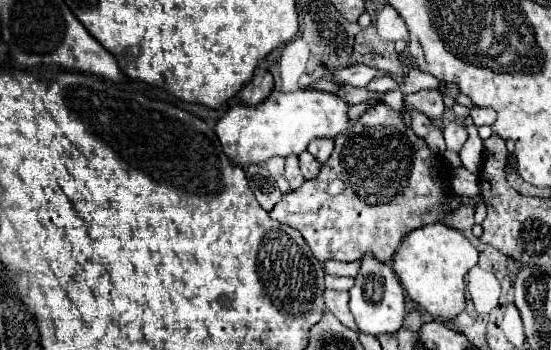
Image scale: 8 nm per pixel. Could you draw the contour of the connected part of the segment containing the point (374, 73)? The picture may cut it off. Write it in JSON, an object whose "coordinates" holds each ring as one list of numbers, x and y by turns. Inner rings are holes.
{"coordinates":[[351,65,351,67,345,67,337,73,333,73,333,81,341,83,343,89,349,89,349,87,367,87,369,81,373,81,375,77,391,77,395,79,397,83,403,83,403,75,391,75,387,71,379,71,379,69,373,69,373,67,367,67,367,65]]}

